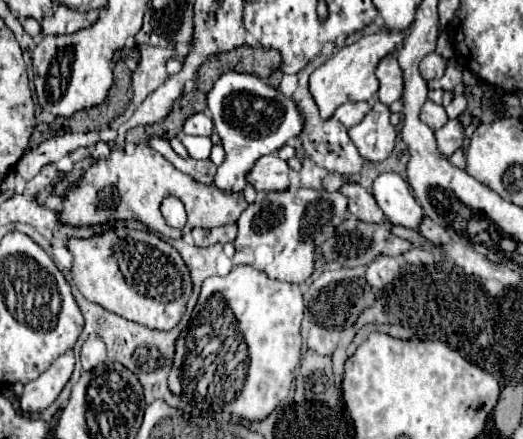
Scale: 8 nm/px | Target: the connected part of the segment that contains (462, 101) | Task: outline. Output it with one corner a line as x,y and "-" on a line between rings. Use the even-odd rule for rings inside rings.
456,91
450,105
446,105
446,113
448,113
450,119
456,119
464,111
466,111
466,97
464,97
462,91

